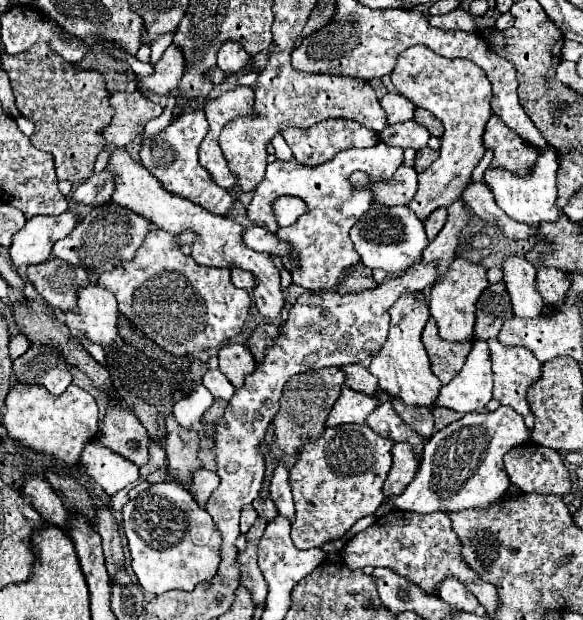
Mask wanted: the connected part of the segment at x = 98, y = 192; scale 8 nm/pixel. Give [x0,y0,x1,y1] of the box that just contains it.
[73,170,115,206]

